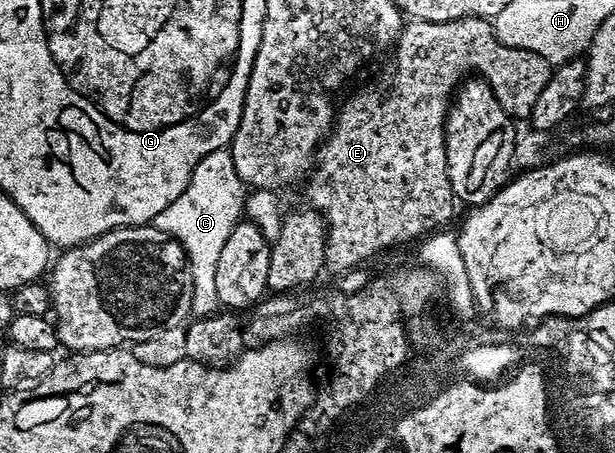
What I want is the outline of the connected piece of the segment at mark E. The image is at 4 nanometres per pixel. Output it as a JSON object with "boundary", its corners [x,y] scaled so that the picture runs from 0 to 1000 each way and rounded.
{"boundary":[[[754,38],[741,46],[722,46],[720,51],[698,51],[696,46],[683,46],[681,42],[662,49],[655,57],[654,71],[647,75],[647,93],[637,106],[637,124],[641,121],[641,168],[634,174],[634,194],[629,196],[628,210],[620,210],[615,201],[602,201],[597,210],[582,210],[571,223],[564,236],[551,234],[543,256],[541,274],[537,283],[535,298],[517,320],[515,336],[511,344],[509,371],[496,397],[498,439],[509,464],[522,470],[530,488],[533,503],[530,512],[530,587],[532,600],[538,598],[543,611],[554,611],[564,600],[587,592],[593,572],[602,572],[607,563],[615,563],[620,554],[628,554],[633,545],[647,545],[652,536],[667,536],[685,530],[688,523],[699,519],[714,506],[724,503],[725,492],[738,475],[738,457],[741,459],[741,442],[738,437],[738,419],[732,406],[732,393],[725,380],[725,247],[735,225],[735,212],[743,203],[748,185],[766,161],[776,161],[800,196],[800,205],[807,214],[807,223],[813,223],[813,232],[837,265],[860,265],[862,252],[872,219],[883,203],[886,188],[891,185],[898,143],[891,135],[885,135],[885,126],[878,126],[863,113],[852,108],[839,108],[820,99],[803,77],[803,64],[798,44],[776,42],[774,38]]]}

